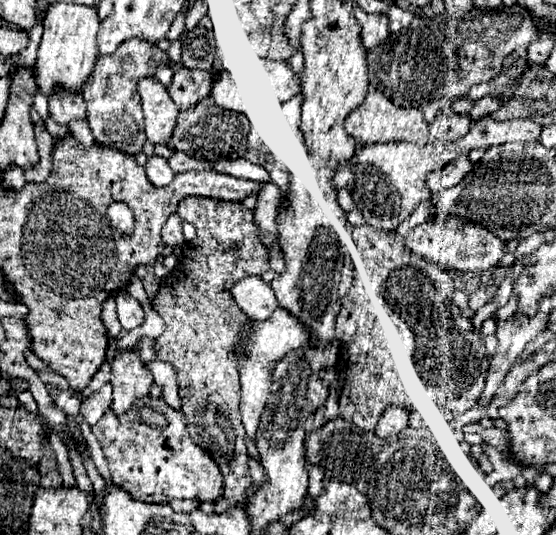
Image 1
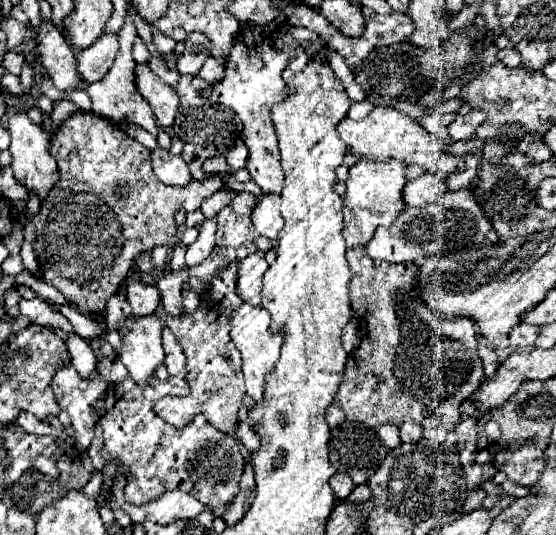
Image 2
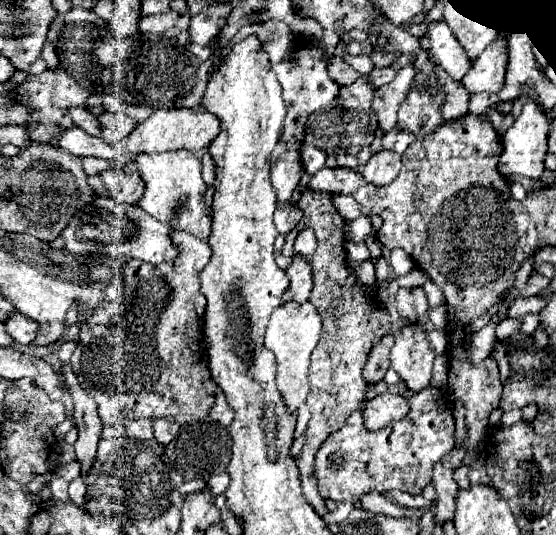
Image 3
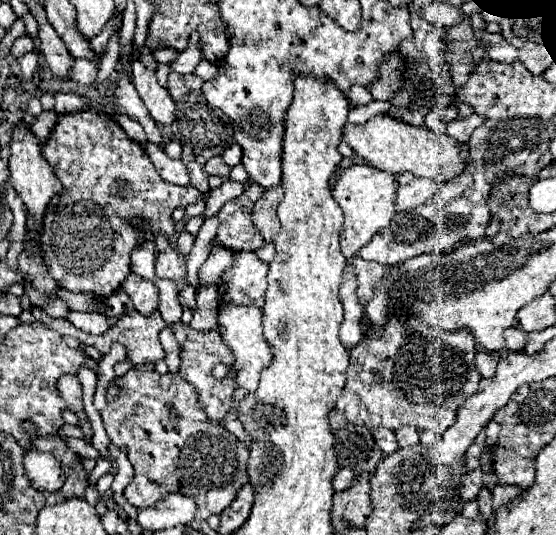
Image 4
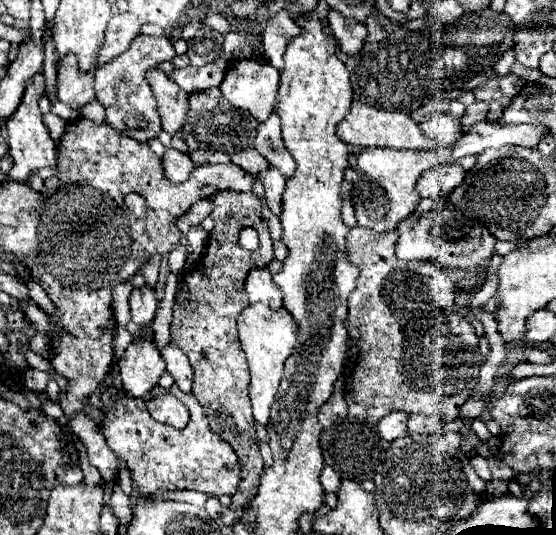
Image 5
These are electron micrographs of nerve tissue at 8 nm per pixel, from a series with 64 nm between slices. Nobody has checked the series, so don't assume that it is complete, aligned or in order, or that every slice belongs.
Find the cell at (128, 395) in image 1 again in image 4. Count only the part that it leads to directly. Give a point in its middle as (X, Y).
(140, 334)

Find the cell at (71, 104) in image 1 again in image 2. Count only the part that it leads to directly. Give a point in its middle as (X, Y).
(60, 60)

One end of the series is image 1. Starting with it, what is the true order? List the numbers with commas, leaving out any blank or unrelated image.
1, 5, 3, 2, 4

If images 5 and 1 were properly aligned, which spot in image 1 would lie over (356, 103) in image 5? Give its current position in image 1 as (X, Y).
(371, 95)

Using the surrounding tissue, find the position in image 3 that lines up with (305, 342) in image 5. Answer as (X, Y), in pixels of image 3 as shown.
(250, 342)

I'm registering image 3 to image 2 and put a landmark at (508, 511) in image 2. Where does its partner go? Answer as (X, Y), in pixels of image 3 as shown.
(47, 511)

